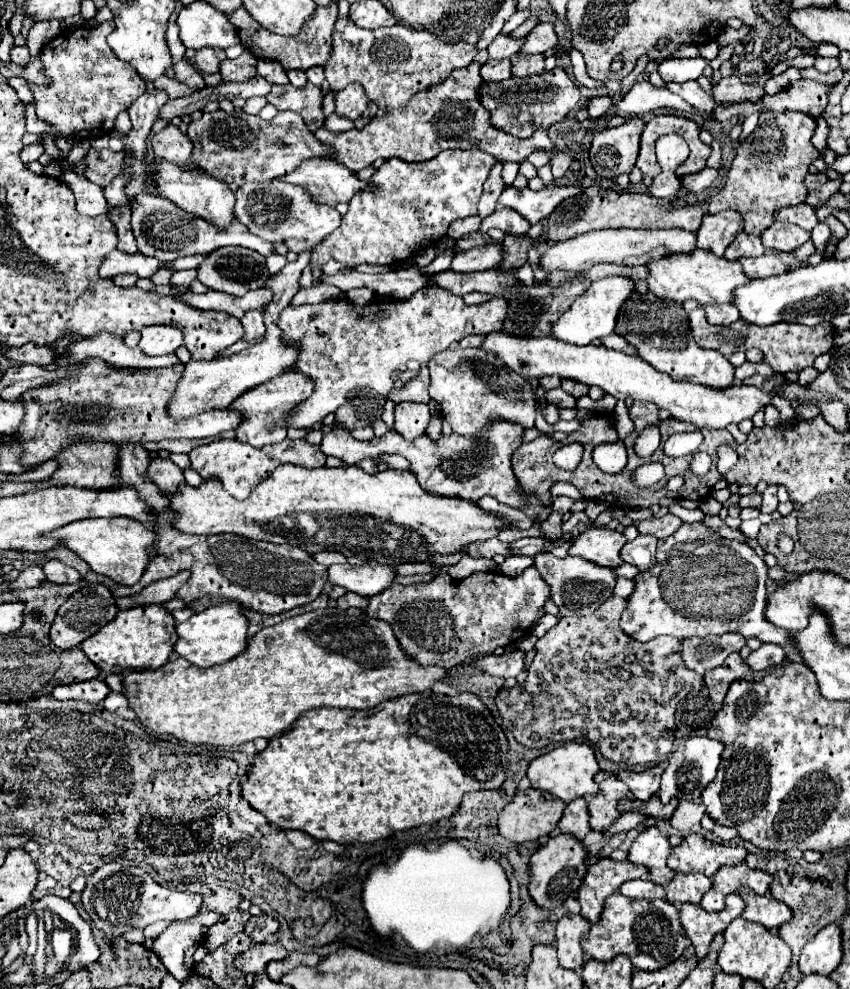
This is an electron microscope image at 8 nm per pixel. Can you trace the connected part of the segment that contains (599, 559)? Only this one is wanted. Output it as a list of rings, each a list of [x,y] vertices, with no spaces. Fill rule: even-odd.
[[[592,526],[586,528],[570,546],[568,554],[570,556],[580,556],[584,560],[590,560],[600,566],[616,568],[622,564],[620,560],[620,548],[626,544],[624,534],[610,530],[610,528],[600,528]]]

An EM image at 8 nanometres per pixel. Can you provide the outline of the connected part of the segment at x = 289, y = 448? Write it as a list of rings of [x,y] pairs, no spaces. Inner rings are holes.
[[[286,438],[280,444],[272,444],[272,446],[264,446],[260,450],[242,444],[238,440],[214,440],[210,444],[198,446],[194,448],[190,454],[192,460],[192,468],[204,478],[216,478],[222,482],[224,490],[234,496],[236,500],[246,500],[252,492],[252,488],[256,488],[256,484],[260,484],[260,480],[268,478],[272,474],[272,470],[276,466],[282,464],[296,464],[296,466],[304,466],[304,468],[322,468],[326,464],[326,456],[322,454],[322,450],[306,440],[290,440]]]

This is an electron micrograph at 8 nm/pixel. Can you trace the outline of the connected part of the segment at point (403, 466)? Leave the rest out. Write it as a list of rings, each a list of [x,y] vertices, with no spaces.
[[[386,455],[381,459],[376,460],[376,467],[379,463],[386,463],[387,469],[409,470],[410,463],[400,455]]]

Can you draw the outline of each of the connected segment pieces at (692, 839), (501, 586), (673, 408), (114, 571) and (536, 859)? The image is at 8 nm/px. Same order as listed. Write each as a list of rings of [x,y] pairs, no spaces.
[[[688,834],[680,846],[672,848],[668,856],[668,868],[674,872],[702,872],[714,876],[720,866],[738,866],[746,858],[744,846],[724,846],[702,838],[700,834]]]
[[[534,566],[516,578],[482,572],[464,580],[452,580],[448,574],[438,574],[428,584],[394,584],[382,594],[372,596],[366,614],[386,620],[394,628],[400,646],[420,664],[452,670],[474,654],[492,654],[498,646],[508,646],[526,636],[530,626],[544,616],[544,602],[548,598],[548,584]]]
[[[492,332],[486,336],[482,346],[484,350],[496,352],[514,372],[520,376],[560,376],[570,378],[588,386],[600,386],[604,392],[614,396],[616,400],[642,400],[652,402],[658,408],[670,410],[670,416],[676,420],[692,422],[696,428],[726,428],[728,424],[740,424],[746,418],[752,418],[762,406],[768,406],[772,400],[772,392],[764,392],[756,386],[728,386],[728,388],[708,388],[702,384],[678,382],[668,374],[656,372],[650,364],[640,360],[638,356],[628,356],[616,350],[608,350],[604,346],[572,346],[552,336],[542,338],[518,338],[506,332]]]
[[[90,518],[58,528],[52,532],[52,538],[86,560],[94,572],[108,576],[118,584],[134,586],[148,566],[148,548],[154,544],[154,530],[132,518]]]
[[[570,834],[552,836],[544,846],[540,846],[536,850],[536,854],[532,854],[532,858],[530,858],[528,892],[530,892],[530,898],[534,900],[534,904],[538,904],[544,910],[554,910],[554,908],[562,906],[562,902],[566,898],[570,898],[582,884],[582,878],[586,874],[584,858],[586,858],[586,846]]]

